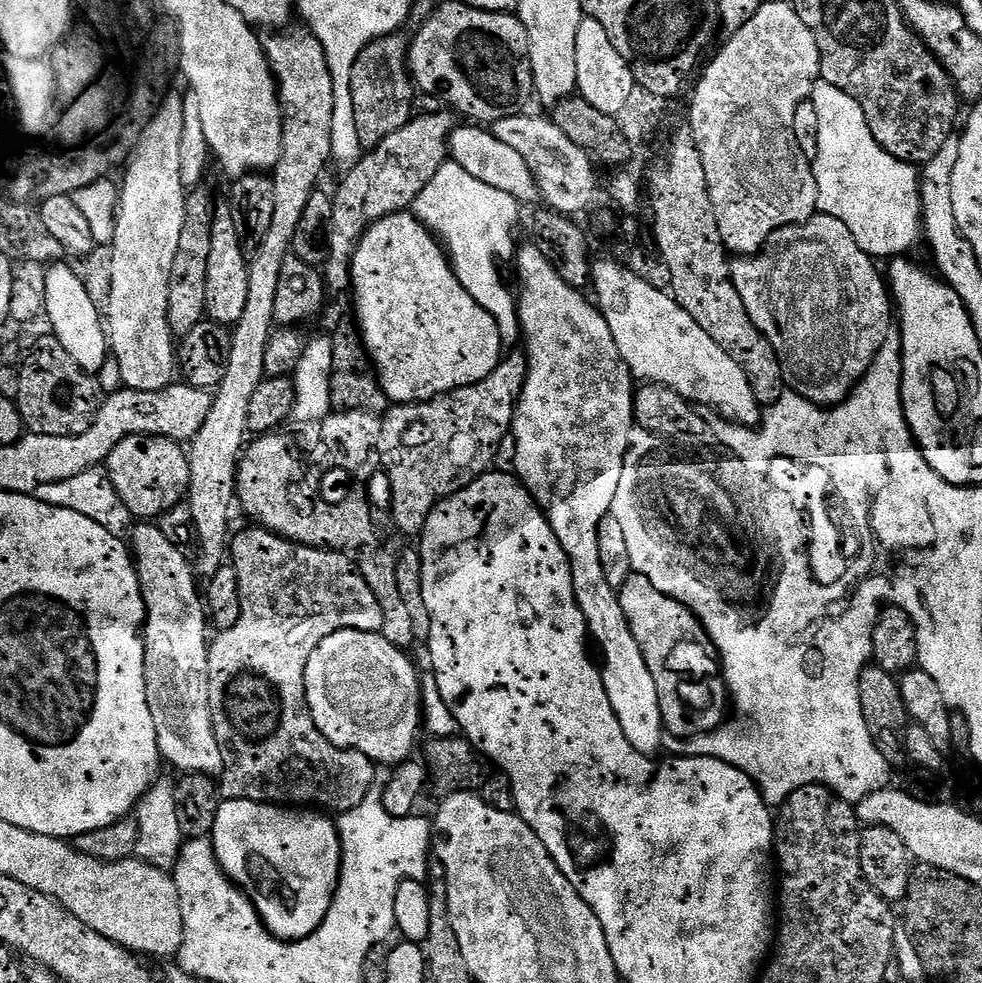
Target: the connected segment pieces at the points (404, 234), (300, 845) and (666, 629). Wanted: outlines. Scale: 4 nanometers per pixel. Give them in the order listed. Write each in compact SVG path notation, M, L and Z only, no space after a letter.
M411 211L395 212L368 228L368 233L360 239L357 245L356 254L352 259L351 274L350 288L353 293L356 291L357 317L355 316L355 319L358 321L360 335L363 336L364 345L368 348L368 355L372 358L376 375L380 377L380 388L393 405L418 404L422 400L432 400L436 396L443 396L445 392L453 392L456 388L465 388L486 378L486 374L490 374L500 365L502 337L494 318L486 310L482 310L482 306L478 302L474 302L474 298L464 289L462 282L456 277L456 271L452 268L439 239L433 236L428 227Z
M224 800L218 810L218 818L214 818L210 839L224 872L232 879L233 884L243 888L251 896L257 912L264 919L264 925L272 931L272 935L277 936L280 940L305 940L310 933L318 930L318 926L326 918L332 905L332 893L336 891L336 886L340 882L340 834L337 825L333 821L331 824L327 818L329 819L327 815L316 810L300 811L292 806L260 804L257 800Z
M637 572L626 578L618 595L630 634L634 634L638 650L642 650L650 678L654 678L660 723L665 733L672 738L687 738L715 732L725 723L724 707L729 707L730 693L724 683L718 653L700 620L686 605L662 594L650 578Z

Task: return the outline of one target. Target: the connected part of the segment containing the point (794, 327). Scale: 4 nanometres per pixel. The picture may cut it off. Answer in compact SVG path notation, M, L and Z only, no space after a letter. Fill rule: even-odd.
M823 214L812 216L803 224L779 228L758 254L731 261L732 281L738 294L742 294L742 306L746 306L750 322L758 326L774 348L785 385L811 404L835 406L848 399L870 370L878 350L893 335L894 301L876 264L838 218Z

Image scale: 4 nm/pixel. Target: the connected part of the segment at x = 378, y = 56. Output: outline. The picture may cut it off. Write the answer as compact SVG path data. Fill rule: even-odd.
M393 34L375 40L358 58L352 79L354 122L358 125L361 149L375 150L390 134L402 130L414 116L414 88L406 75L409 37Z

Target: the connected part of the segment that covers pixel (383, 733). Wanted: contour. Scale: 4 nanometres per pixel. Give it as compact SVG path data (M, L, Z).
M342 630L338 634L330 634L330 638L323 640L318 646L318 650L314 650L314 654L310 654L310 662L306 662L306 674L304 675L306 702L316 729L334 746L362 754L377 765L395 766L403 764L405 760L413 755L412 747L415 746L416 735L420 732L420 680L416 677L411 662L404 656L407 656L405 649L394 646L394 642L387 640L380 632Z

